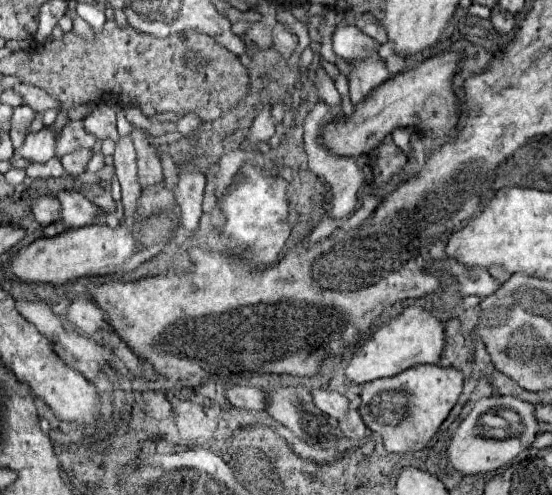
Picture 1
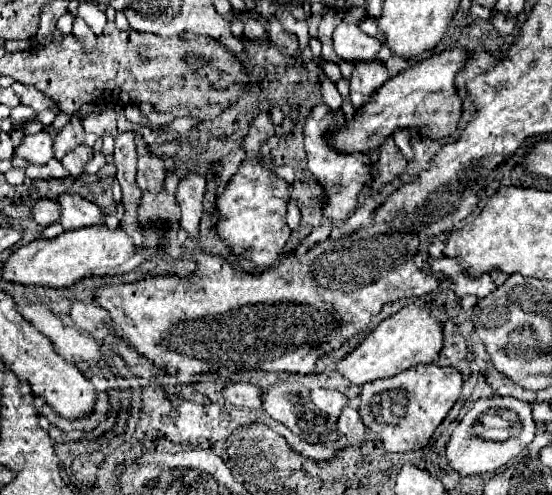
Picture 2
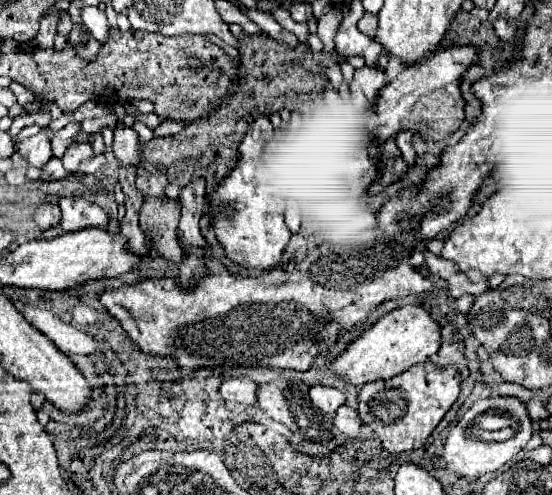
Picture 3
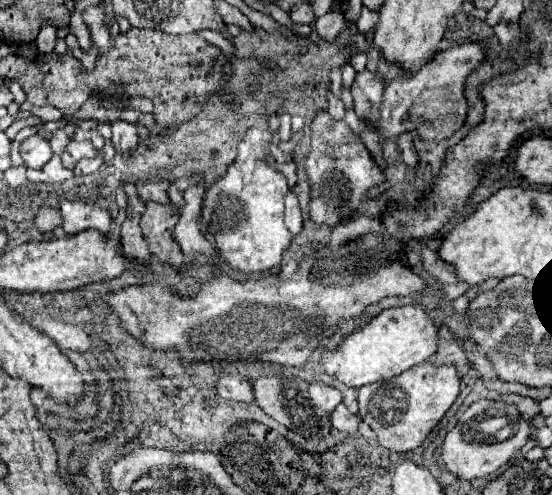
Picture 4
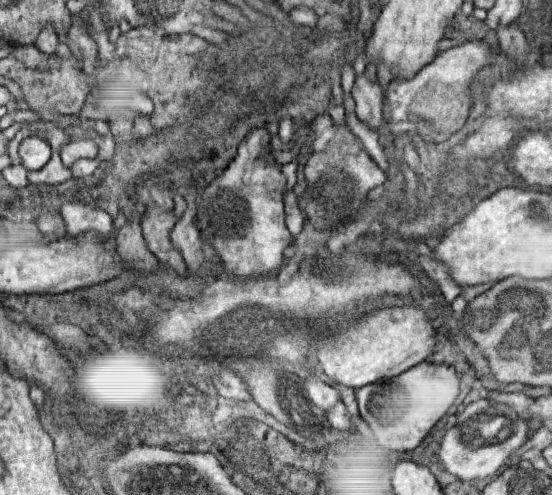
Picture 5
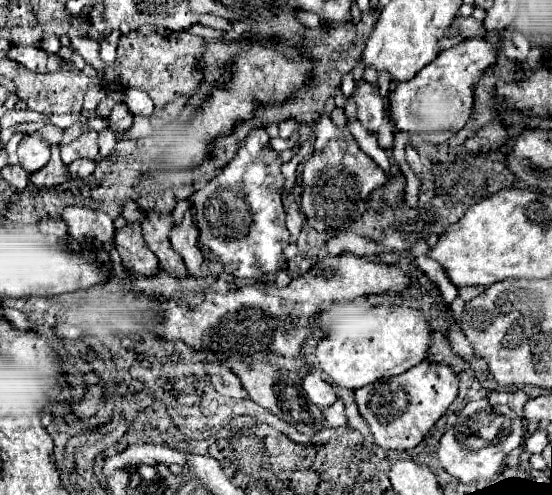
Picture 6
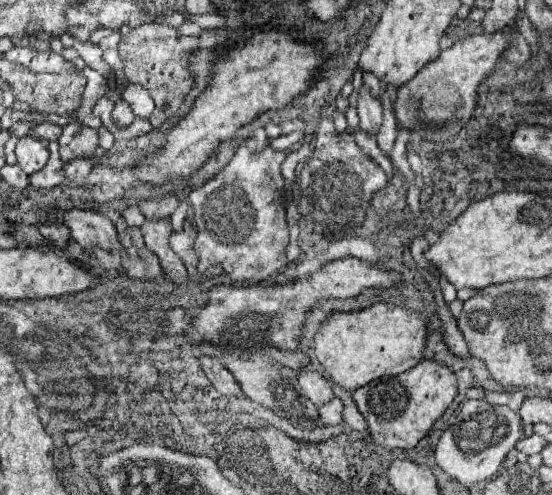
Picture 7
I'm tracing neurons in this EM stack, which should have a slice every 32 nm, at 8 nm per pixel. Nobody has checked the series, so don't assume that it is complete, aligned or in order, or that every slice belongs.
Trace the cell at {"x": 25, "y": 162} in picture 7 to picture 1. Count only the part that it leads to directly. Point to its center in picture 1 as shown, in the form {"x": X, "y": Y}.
{"x": 41, "y": 146}

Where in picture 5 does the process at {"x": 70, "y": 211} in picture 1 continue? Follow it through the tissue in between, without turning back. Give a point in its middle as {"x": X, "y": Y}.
{"x": 79, "y": 218}

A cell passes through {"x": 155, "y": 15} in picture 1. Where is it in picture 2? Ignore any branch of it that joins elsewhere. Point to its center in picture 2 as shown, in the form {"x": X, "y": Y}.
{"x": 158, "y": 1}

